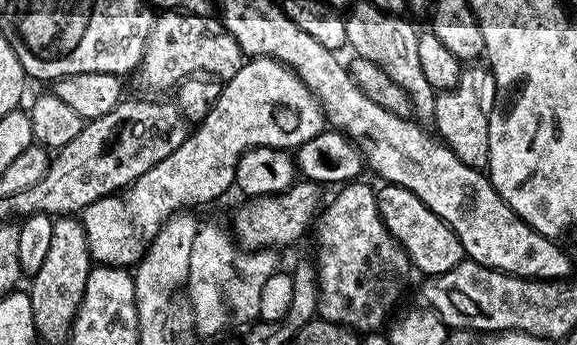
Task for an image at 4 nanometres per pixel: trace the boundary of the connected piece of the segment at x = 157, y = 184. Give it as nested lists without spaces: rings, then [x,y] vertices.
[[[253,57],[245,60],[244,66],[229,81],[223,82],[222,95],[212,105],[211,111],[189,132],[188,138],[162,163],[150,167],[146,175],[142,175],[136,182],[128,186],[119,195],[103,197],[90,207],[86,207],[82,214],[86,243],[93,262],[101,265],[119,265],[132,267],[144,256],[149,242],[158,235],[160,228],[173,214],[191,210],[194,206],[204,205],[207,201],[216,201],[236,183],[236,168],[240,156],[248,149],[257,149],[265,145],[271,149],[287,149],[295,151],[302,143],[314,139],[326,128],[324,111],[316,96],[296,77],[293,69],[283,65],[275,57]]]

